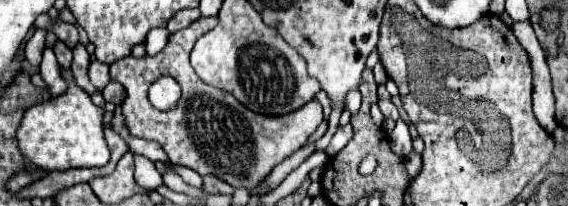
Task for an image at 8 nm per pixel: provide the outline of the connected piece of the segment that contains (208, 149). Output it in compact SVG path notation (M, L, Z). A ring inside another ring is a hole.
M198 18L188 28L174 32L164 50L156 56L122 58L110 64L110 78L126 88L122 116L124 126L132 136L158 142L172 164L192 168L200 176L214 174L234 188L244 186L250 190L264 180L276 164L306 144L322 122L322 106L316 98L312 98L302 108L284 116L264 116L248 110L244 104L234 100L234 96L202 82L190 66L188 56L194 42L216 24L218 18ZM164 74L172 76L182 86L178 108L170 112L158 112L148 102L150 84Z

